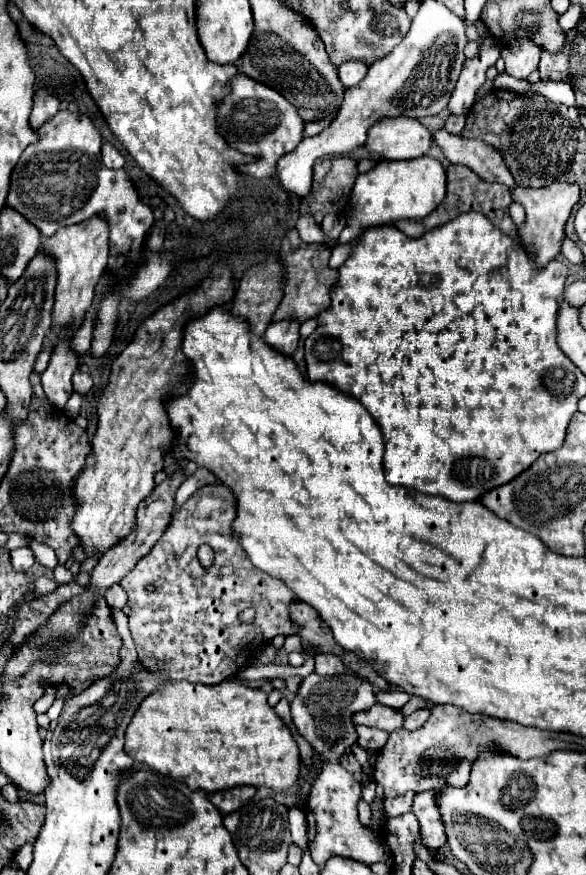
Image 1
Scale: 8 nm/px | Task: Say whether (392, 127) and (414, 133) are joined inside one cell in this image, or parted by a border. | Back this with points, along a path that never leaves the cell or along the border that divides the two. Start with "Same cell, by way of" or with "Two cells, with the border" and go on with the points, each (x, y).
Same cell, by way of (403, 127)

